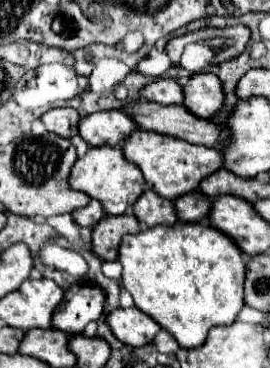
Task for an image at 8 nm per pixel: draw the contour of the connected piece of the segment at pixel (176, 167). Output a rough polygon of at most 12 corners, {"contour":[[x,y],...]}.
{"contour":[[134,130],[124,160],[176,200],[222,168],[216,148]]}

